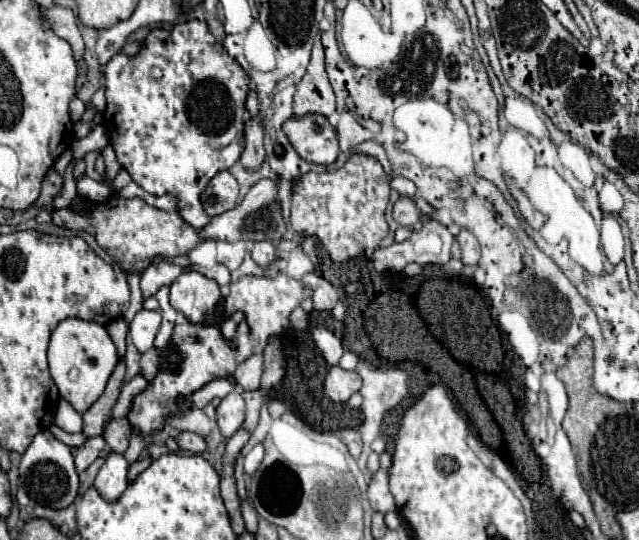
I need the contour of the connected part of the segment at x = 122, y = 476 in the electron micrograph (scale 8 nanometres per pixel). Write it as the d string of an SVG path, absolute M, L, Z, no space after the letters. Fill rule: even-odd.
M120 453L108 455L106 463L100 467L96 475L94 487L108 501L116 501L124 493L124 489L128 487L128 461L124 459L124 455Z

